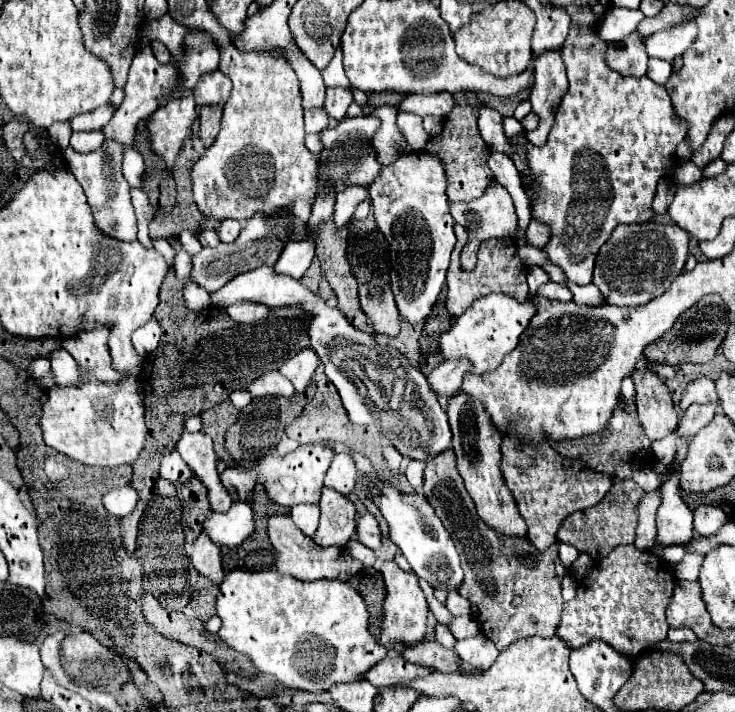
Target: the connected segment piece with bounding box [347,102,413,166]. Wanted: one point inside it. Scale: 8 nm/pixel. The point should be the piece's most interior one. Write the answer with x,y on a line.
388,142

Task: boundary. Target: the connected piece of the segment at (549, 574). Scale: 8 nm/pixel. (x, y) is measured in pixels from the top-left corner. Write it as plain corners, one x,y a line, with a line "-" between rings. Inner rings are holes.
451,448
427,462
425,496
437,510
437,516
459,550
465,572
459,594
471,602
471,616
481,626
481,634
489,638
499,652
521,638
551,638
563,608
561,580
565,574
571,574
571,570
563,568
559,562
559,544
555,542
549,550
535,550
527,538
503,538
503,534
495,534
495,530
477,516
475,504
463,486
461,474
457,472
455,452
-
517,594
523,598
519,608
513,606
513,596

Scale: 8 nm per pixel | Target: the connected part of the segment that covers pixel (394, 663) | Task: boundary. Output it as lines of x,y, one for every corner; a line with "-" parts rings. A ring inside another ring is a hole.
387,656
383,658
383,662
377,662
377,666
373,666
367,672
367,682
371,682
375,688
381,686
395,686
399,682
405,680
415,680
421,676
427,676
431,670
423,668
423,666
415,666
411,662
407,662
403,656

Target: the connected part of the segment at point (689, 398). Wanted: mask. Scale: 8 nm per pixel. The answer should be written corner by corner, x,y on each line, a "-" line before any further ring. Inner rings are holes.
699,376
695,380
691,380
681,396
681,402
679,402
680,418
685,414
685,410
691,406
691,404
709,404
716,402
718,396
715,390
715,383
713,380
709,380
707,376

